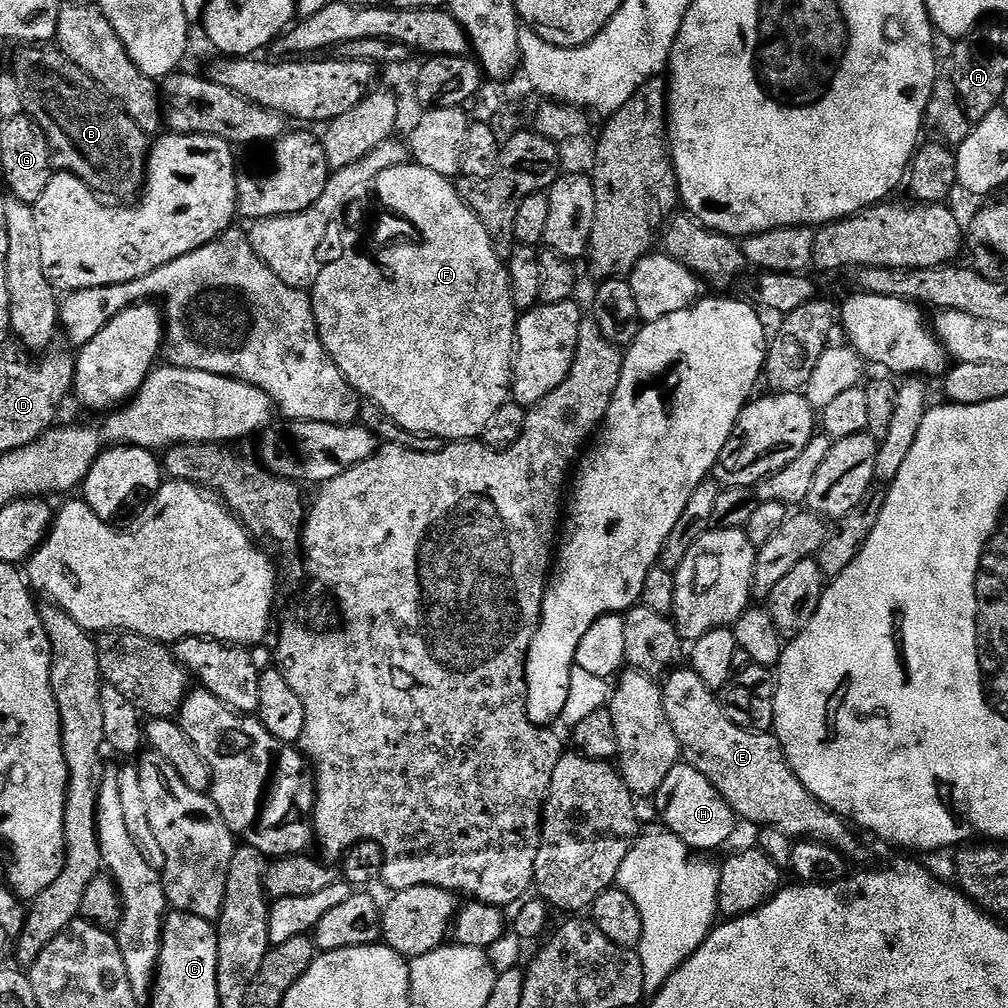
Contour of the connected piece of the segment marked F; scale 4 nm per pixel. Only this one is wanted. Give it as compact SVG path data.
M409 162L402 166L394 166L390 170L382 170L374 185L374 196L377 201L388 200L396 212L404 212L404 216L416 220L416 225L428 236L428 244L422 250L397 250L384 252L376 264L372 260L347 260L344 255L336 258L333 264L324 264L316 275L316 283L310 289L312 309L316 325L320 331L320 341L326 346L330 358L342 370L342 374L350 382L350 386L360 393L365 401L376 404L398 426L418 433L419 436L434 436L441 442L463 442L483 437L488 423L498 414L498 410L509 403L512 390L512 366L516 359L516 321L518 313L512 301L512 291L508 281L508 269L505 261L494 254L494 244L490 242L490 234L486 234L486 226L470 210L470 206L458 194L455 183L442 174L434 174L434 170L426 170L426 166Z

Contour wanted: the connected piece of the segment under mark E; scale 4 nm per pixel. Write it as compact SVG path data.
M682 667L667 673L662 691L666 718L674 730L674 738L678 738L680 743L683 763L694 766L698 774L706 774L714 790L718 790L718 794L726 798L726 802L741 821L749 820L760 828L782 830L782 834L792 837L793 841L813 840L819 844L829 844L832 848L843 852L849 861L857 860L860 866L867 865L864 863L868 860L868 852L856 841L857 833L850 827L849 821L837 816L823 804L819 804L814 794L810 794L810 790L802 786L802 782L784 759L784 748L780 744L780 739L772 732L749 732L746 728L739 728L730 718L726 718L717 693L709 690L706 682L702 682L702 678L698 678L698 674L694 674L691 667Z

